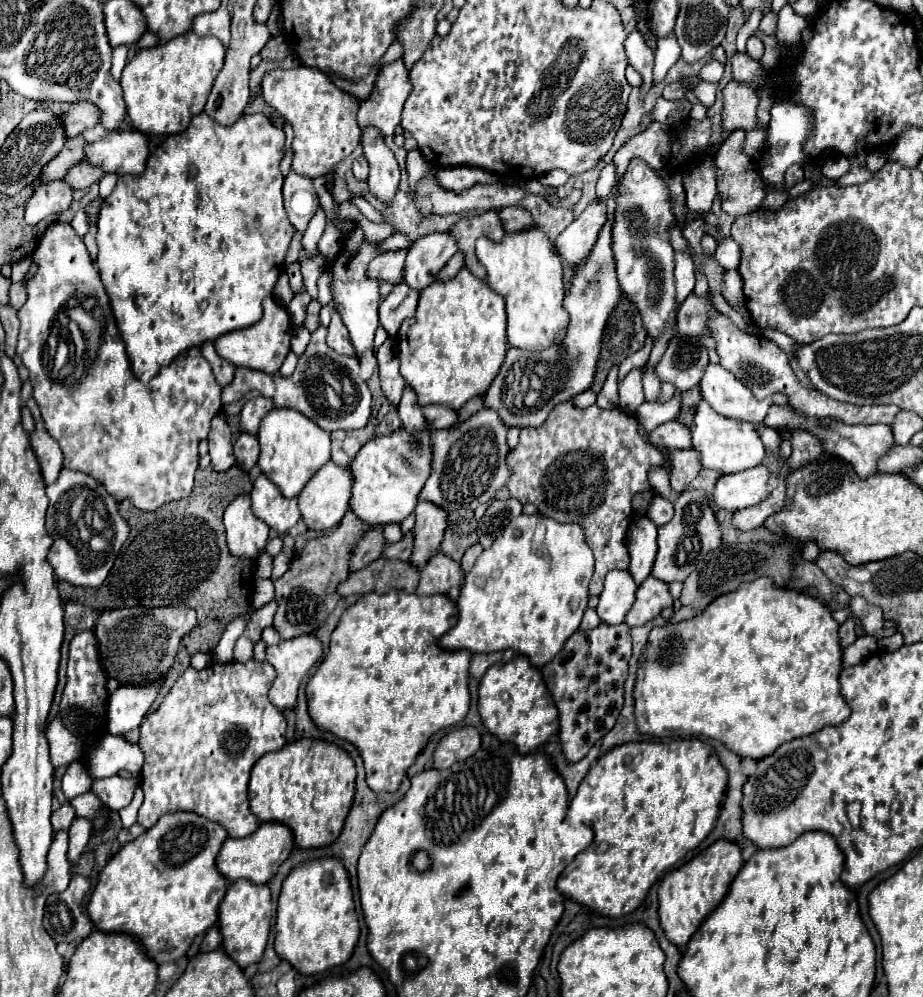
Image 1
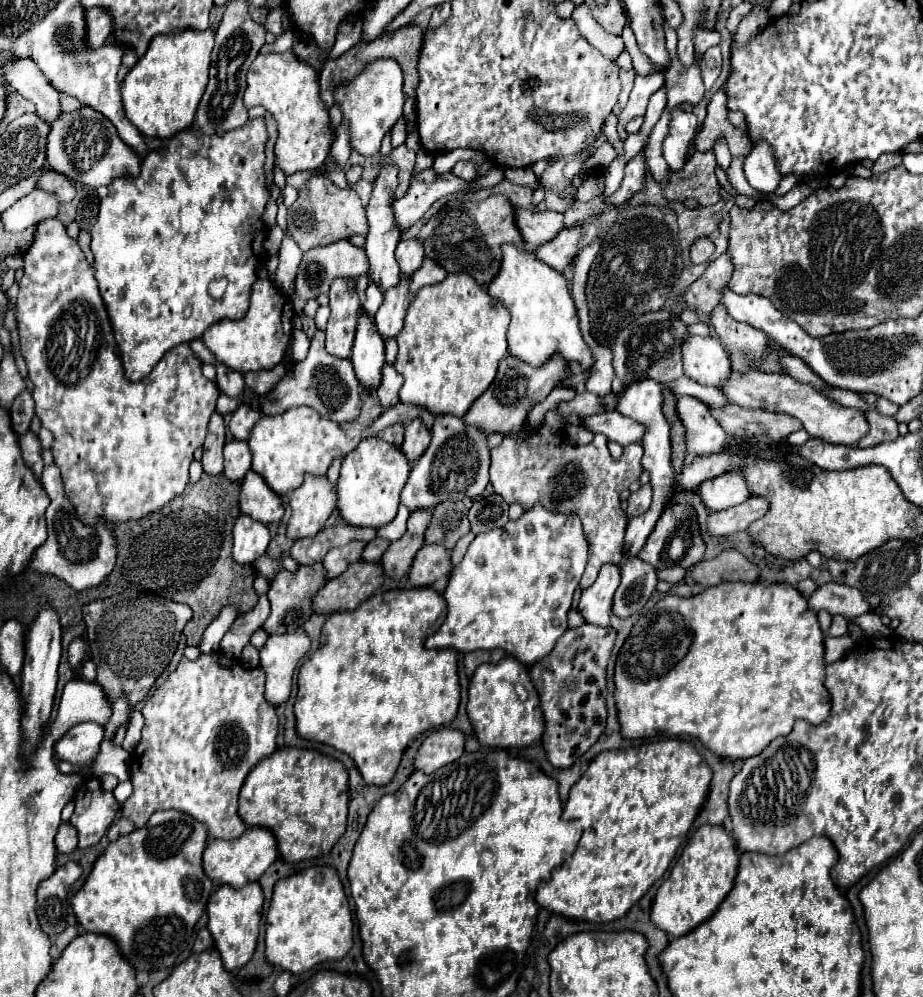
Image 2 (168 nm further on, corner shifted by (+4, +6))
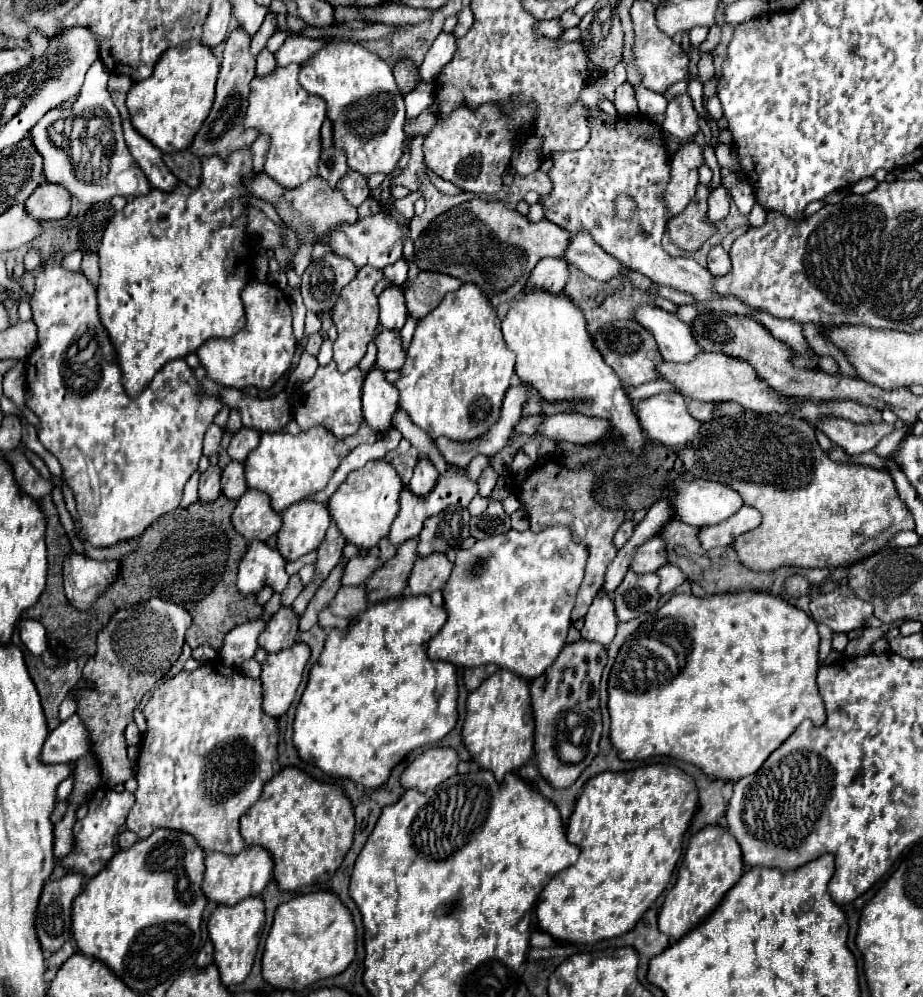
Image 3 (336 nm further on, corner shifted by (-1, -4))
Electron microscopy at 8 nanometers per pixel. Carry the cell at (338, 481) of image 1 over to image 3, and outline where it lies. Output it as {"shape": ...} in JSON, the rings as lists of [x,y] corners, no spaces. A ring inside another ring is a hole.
{"shape":[[[317,501],[295,503],[281,513],[281,519],[283,525],[277,533],[277,549],[285,561],[297,561],[315,551],[331,523],[325,503]]]}

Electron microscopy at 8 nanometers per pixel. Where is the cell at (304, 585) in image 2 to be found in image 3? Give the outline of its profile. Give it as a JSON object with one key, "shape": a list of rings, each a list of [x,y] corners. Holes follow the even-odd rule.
{"shape":[[[281,607],[271,621],[267,623],[265,631],[259,635],[259,647],[267,653],[277,653],[287,649],[295,643],[295,635],[299,629],[299,617],[289,607]]]}

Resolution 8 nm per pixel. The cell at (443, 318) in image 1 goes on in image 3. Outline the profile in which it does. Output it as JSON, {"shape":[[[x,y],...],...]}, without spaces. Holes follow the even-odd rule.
{"shape":[[[465,283],[461,289],[445,295],[437,309],[417,321],[417,329],[407,353],[407,361],[401,367],[401,377],[395,381],[399,389],[399,407],[407,411],[411,421],[421,427],[431,439],[449,437],[451,441],[473,441],[487,433],[487,429],[499,419],[501,405],[507,389],[511,387],[515,355],[505,347],[501,335],[501,319],[493,305],[481,295],[479,287]]]}

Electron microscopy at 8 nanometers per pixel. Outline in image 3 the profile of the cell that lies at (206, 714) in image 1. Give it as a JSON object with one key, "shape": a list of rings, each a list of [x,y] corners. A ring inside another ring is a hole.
{"shape":[[[207,661],[195,671],[181,671],[173,679],[169,679],[163,685],[153,689],[153,695],[151,695],[149,703],[143,709],[143,715],[147,719],[147,731],[143,733],[141,753],[139,753],[139,759],[137,759],[137,775],[135,777],[137,777],[139,787],[135,791],[135,805],[131,807],[129,817],[127,817],[129,819],[129,829],[135,831],[139,835],[139,839],[149,837],[155,829],[163,827],[163,829],[173,829],[173,831],[183,831],[183,833],[193,835],[197,839],[197,843],[203,847],[203,851],[207,851],[207,853],[219,851],[219,853],[225,853],[225,855],[237,855],[245,847],[245,841],[239,833],[239,817],[247,811],[247,807],[251,807],[259,799],[259,795],[263,791],[263,785],[275,775],[273,763],[277,763],[277,743],[279,743],[277,719],[263,713],[261,701],[263,701],[261,699],[261,681],[243,675],[243,673],[235,671],[233,667],[225,667],[221,661]]]}

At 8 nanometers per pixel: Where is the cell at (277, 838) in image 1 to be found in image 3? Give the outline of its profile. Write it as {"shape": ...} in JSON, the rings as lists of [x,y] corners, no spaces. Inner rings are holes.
{"shape":[[[245,847],[239,855],[225,855],[225,853],[209,853],[205,857],[205,879],[203,879],[203,893],[209,901],[217,905],[237,905],[241,899],[259,895],[265,885],[271,881],[273,861],[271,855],[261,847]]]}

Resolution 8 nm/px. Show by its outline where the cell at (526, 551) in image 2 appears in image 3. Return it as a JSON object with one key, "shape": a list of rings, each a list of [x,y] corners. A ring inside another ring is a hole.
{"shape":[[[563,525],[549,527],[549,529],[543,529],[539,533],[533,533],[533,531],[523,531],[523,533],[507,531],[503,535],[493,535],[493,537],[487,537],[487,539],[481,539],[469,549],[459,549],[457,551],[457,559],[453,563],[453,573],[451,573],[449,581],[445,583],[445,587],[443,587],[447,621],[441,627],[441,631],[429,641],[429,647],[427,647],[429,659],[433,659],[433,661],[447,661],[447,663],[453,663],[457,667],[459,665],[461,667],[479,667],[479,665],[495,663],[501,669],[507,669],[507,671],[511,671],[513,675],[517,675],[517,677],[521,677],[525,681],[535,679],[537,675],[541,675],[557,659],[557,655],[565,647],[565,637],[567,637],[567,631],[571,627],[569,615],[571,615],[571,609],[573,609],[573,603],[575,603],[577,587],[581,585],[581,579],[583,579],[583,571],[585,571],[585,547],[575,543],[571,539],[571,535],[569,535],[569,529],[563,527]]]}

